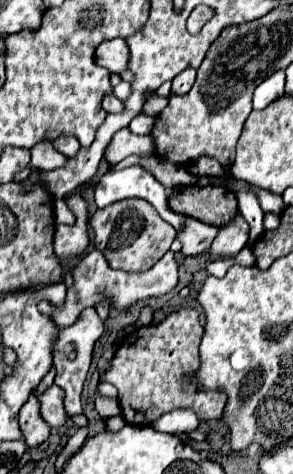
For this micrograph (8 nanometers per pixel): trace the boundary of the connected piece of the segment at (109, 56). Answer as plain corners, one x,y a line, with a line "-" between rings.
110,39
96,47
96,63
110,73
120,73
128,63
128,47
124,47
124,39

